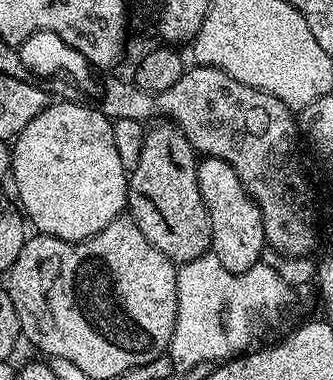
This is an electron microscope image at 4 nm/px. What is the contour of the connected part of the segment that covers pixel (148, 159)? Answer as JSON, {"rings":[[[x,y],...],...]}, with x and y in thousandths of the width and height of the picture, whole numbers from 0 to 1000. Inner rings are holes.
{"rings":[[[480,316],[441,334],[414,442],[384,463],[381,561],[426,621],[523,695],[595,684],[637,653],[631,568],[595,505],[592,434],[595,408],[571,368],[514,321]]]}

